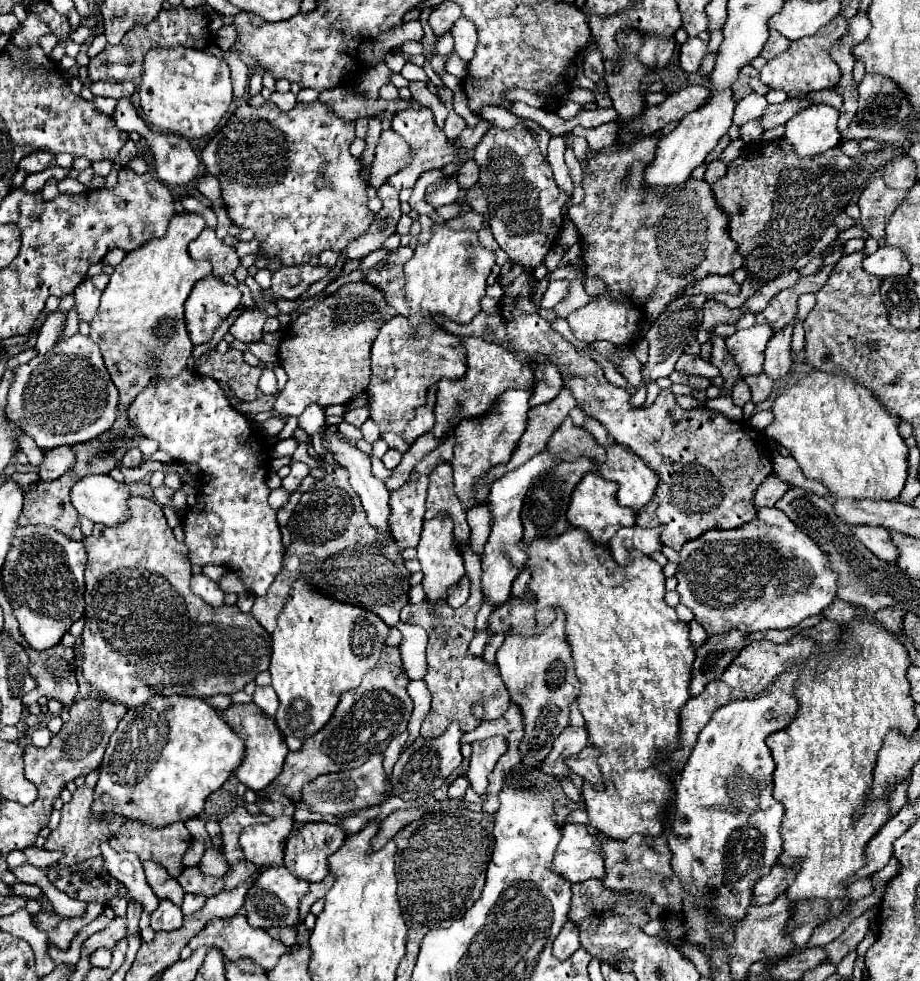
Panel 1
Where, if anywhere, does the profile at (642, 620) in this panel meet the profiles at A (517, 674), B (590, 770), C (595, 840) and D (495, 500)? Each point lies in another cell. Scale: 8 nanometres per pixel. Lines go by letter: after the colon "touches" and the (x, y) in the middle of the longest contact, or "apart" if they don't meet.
A: touches (567, 642)
B: touches (597, 759)
C: touches (602, 833)
D: touches (525, 555)

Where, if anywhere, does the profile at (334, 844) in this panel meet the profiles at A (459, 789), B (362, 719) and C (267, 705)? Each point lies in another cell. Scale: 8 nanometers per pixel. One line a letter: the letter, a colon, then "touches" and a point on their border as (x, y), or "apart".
A: apart
B: apart
C: apart

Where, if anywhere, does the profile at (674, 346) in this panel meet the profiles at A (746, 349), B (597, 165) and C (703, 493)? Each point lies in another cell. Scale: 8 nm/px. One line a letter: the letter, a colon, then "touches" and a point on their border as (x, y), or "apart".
A: apart
B: touches (662, 313)
C: touches (630, 406)

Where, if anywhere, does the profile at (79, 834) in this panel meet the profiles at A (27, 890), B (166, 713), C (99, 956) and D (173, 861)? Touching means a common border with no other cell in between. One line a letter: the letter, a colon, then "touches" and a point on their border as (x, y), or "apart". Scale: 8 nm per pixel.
A: apart
B: touches (93, 799)
C: apart
D: touches (116, 830)

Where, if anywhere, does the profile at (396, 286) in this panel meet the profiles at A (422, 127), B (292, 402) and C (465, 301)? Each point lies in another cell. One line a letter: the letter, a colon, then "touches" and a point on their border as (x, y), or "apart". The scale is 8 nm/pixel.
A: apart
B: touches (382, 295)
C: touches (405, 284)

